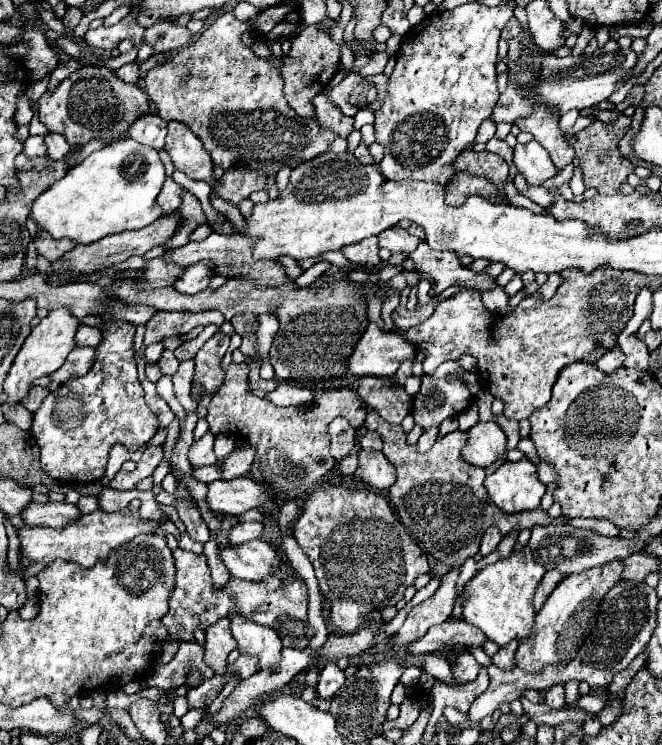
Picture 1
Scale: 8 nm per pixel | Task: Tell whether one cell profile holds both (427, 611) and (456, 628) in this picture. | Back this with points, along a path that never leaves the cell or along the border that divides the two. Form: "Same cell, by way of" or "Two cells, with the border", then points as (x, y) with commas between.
Two cells, with the border (407, 657), (406, 652), (403, 650), (406, 644), (420, 639), (420, 636), (425, 635), (431, 627), (444, 623), (451, 618)

